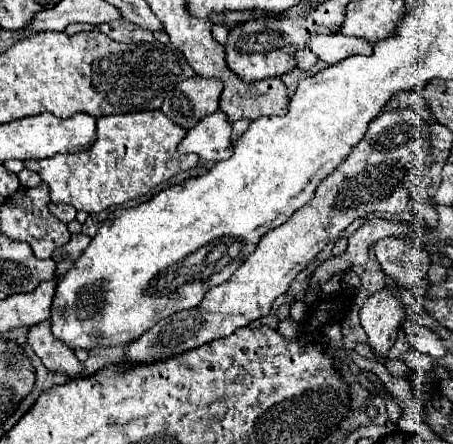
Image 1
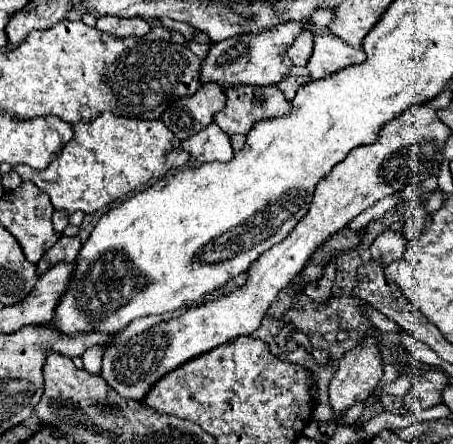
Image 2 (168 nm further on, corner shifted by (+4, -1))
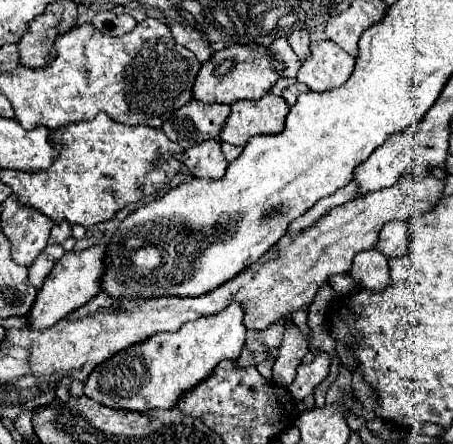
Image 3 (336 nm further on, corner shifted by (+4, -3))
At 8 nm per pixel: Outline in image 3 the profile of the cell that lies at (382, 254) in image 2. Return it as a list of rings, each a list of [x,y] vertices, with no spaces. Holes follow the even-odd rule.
[[[390,221],[380,231],[380,241],[376,249],[380,249],[388,259],[400,257],[408,251],[410,245],[410,229],[406,221]]]

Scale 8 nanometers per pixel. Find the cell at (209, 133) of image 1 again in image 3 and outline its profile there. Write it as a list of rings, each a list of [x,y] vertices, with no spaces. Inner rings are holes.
[[[214,139],[186,149],[178,159],[188,167],[188,171],[194,177],[204,177],[204,179],[220,179],[228,167],[220,151],[220,143],[216,143]]]

